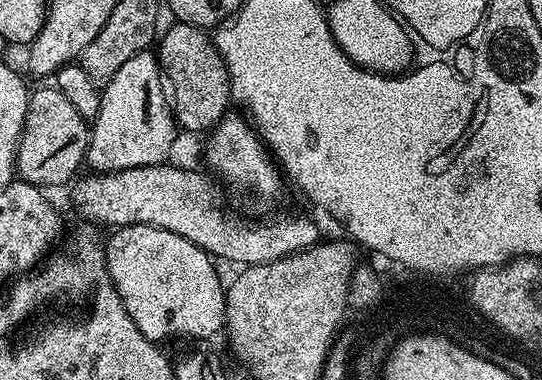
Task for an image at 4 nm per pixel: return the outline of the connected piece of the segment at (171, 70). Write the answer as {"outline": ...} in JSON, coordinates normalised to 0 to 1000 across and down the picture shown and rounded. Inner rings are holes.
{"outline":[[[334,58],[317,66],[292,103],[288,155],[306,218],[319,221],[315,276],[328,334],[339,345],[375,353],[389,345],[424,287],[421,279],[428,271],[428,226],[421,176],[415,174],[395,103],[376,76]]]}

